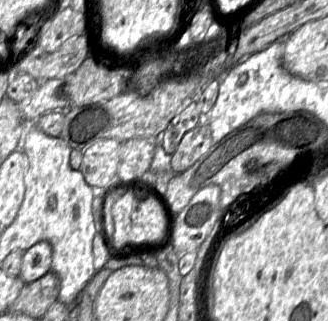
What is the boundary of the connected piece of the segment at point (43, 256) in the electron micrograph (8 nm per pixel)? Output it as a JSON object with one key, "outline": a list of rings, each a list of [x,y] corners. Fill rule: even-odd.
{"outline":[[[40,241],[24,252],[19,277],[25,284],[32,283],[51,271],[51,264],[52,247]]]}

